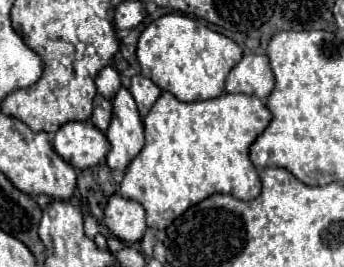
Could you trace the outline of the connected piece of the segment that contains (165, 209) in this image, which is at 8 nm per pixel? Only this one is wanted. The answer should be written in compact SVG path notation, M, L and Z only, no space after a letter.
M162 93L144 117L146 143L128 165L120 195L138 201L146 211L150 229L166 229L188 207L214 193L230 193L252 201L262 183L250 161L250 145L272 121L266 103L254 95L224 93L216 99L182 103L172 93Z

